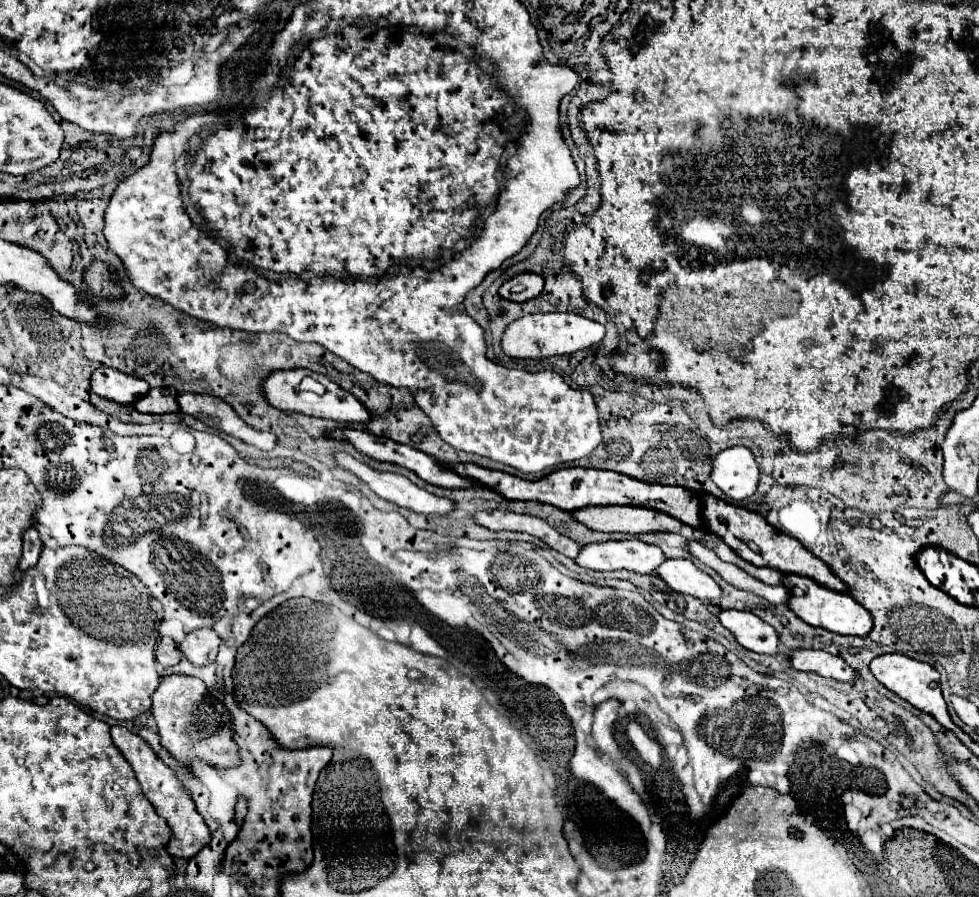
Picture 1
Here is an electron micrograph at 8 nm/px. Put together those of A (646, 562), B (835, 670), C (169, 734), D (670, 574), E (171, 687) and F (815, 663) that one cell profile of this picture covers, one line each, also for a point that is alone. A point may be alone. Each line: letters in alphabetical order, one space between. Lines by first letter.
A
B F
C E
D

